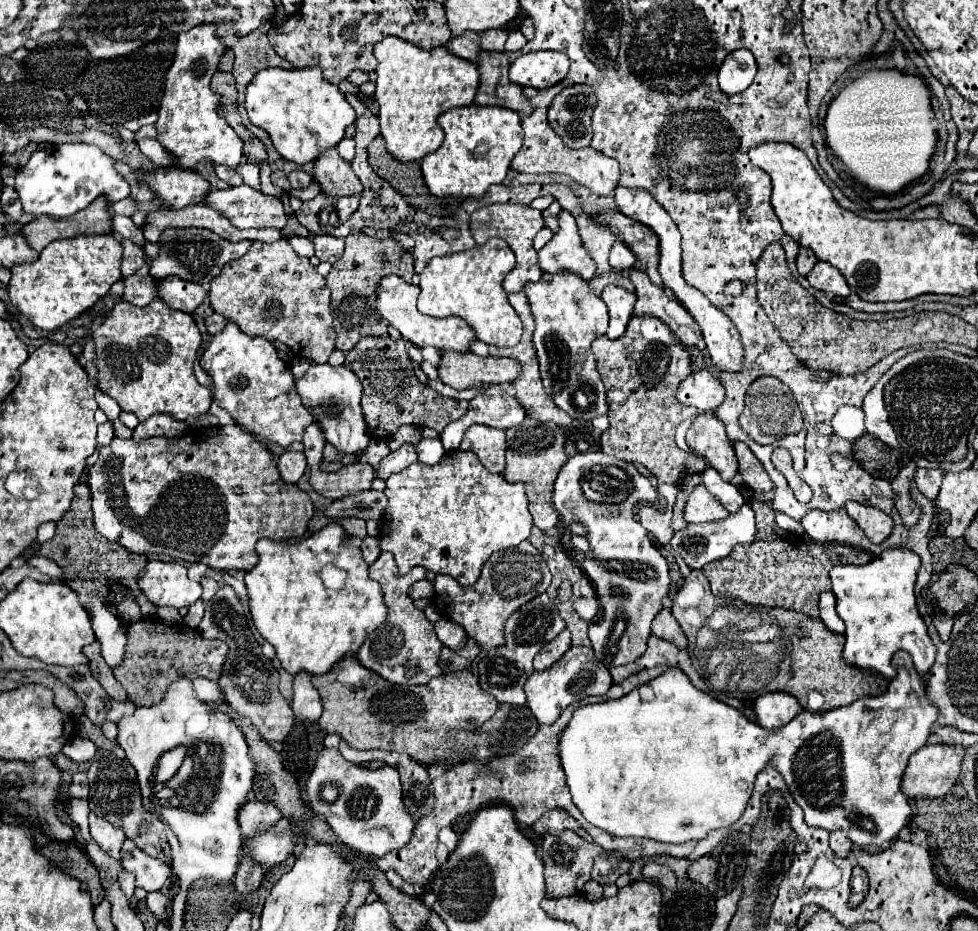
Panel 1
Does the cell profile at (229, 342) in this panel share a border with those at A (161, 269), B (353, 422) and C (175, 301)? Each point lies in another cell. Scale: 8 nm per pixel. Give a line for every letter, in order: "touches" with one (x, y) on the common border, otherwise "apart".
A: apart
B: touches (301, 401)
C: apart

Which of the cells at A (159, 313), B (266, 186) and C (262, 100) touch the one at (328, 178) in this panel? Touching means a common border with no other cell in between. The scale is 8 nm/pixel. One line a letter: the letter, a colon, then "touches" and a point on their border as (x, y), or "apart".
A: apart
B: apart
C: touches (323, 152)

